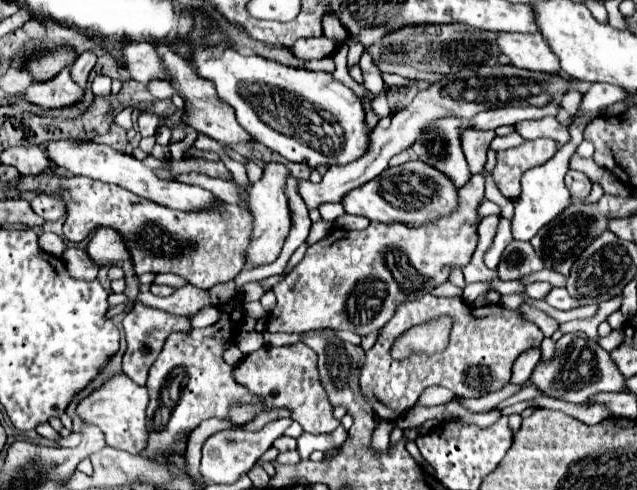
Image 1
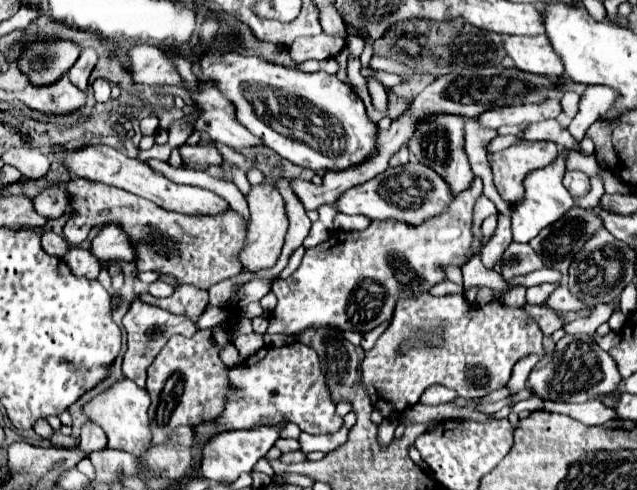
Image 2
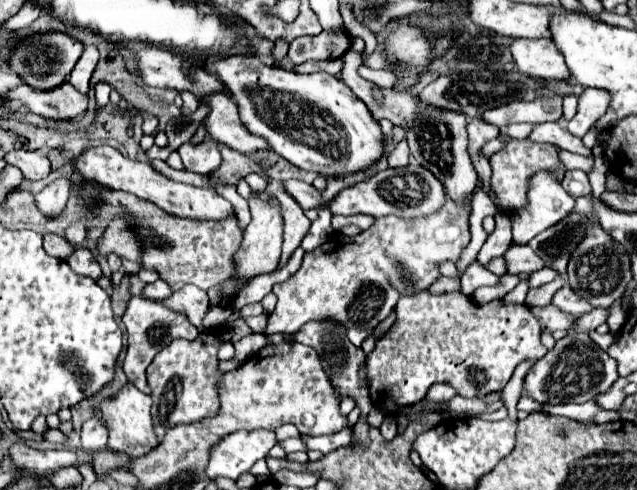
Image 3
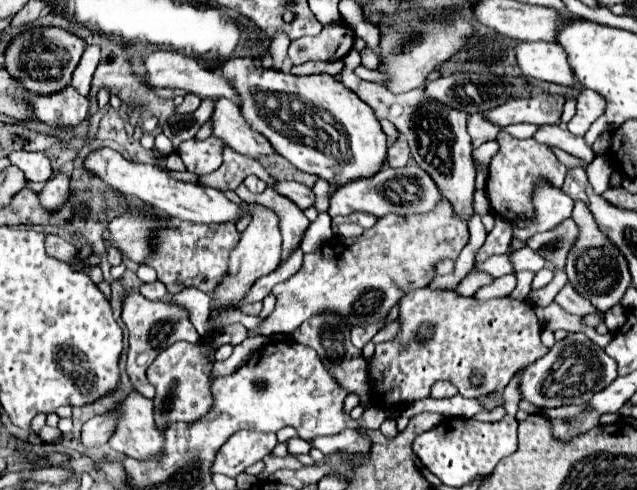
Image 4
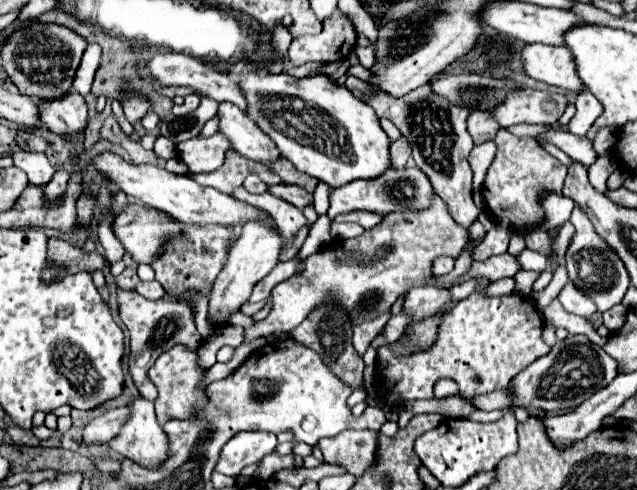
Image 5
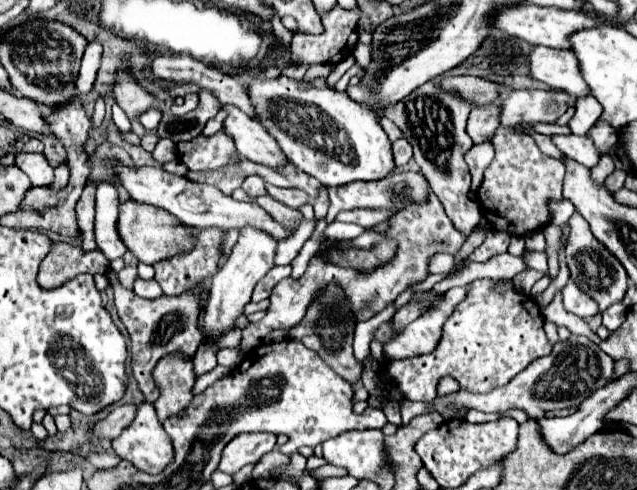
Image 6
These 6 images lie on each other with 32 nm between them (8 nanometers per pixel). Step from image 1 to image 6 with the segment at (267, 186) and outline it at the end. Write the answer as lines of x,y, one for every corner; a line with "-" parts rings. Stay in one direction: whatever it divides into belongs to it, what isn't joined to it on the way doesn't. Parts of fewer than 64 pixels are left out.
244,228
240,232
240,238
232,250
232,256
226,260
226,264
220,266
220,270
212,278
210,298
208,298
206,314
202,320
202,332
206,342
218,342
224,334
236,328
236,318
244,314
244,306
250,302
256,282
274,266
276,246
278,246
276,240
270,240
270,236
266,236
264,232
258,232
256,228

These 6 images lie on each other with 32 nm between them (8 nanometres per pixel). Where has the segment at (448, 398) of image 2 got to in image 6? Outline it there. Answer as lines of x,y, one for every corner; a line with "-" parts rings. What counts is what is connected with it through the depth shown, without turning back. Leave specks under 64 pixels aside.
442,378
438,382
438,396
448,396
450,392
456,392
460,388
460,384
454,378

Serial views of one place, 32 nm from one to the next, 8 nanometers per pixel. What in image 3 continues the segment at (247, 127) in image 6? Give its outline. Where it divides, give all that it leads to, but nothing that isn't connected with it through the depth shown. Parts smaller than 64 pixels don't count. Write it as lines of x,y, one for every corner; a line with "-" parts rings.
208,96
204,102
210,104
210,116
202,122
202,126
208,128
208,138
214,138
246,156
260,150
270,150
262,136
252,134
242,124
234,100
228,96

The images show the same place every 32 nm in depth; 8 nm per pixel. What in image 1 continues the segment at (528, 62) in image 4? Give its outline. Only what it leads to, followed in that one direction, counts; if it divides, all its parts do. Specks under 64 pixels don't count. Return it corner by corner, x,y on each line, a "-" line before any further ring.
502,32
498,38
498,46
512,60
516,68
524,68
532,72
546,72
546,74
558,74
562,70
558,56
550,50
542,34

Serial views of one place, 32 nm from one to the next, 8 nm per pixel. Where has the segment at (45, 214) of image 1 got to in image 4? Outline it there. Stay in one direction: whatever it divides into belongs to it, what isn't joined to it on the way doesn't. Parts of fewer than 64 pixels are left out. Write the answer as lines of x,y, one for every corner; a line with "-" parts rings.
58,172
52,180
46,182
46,186
42,188
40,192
40,204
46,208
46,210
58,210
62,208
62,204
66,202
68,198
68,184
70,184
70,178
62,172

